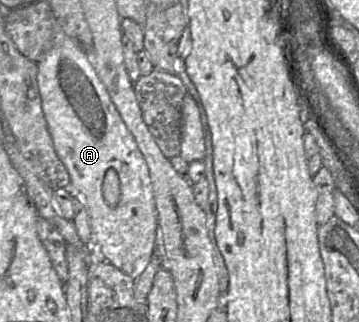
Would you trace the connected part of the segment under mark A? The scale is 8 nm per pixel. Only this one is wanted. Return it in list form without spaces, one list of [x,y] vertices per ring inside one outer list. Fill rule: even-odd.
[[[57,23],[54,24],[51,47],[37,63],[37,67],[42,110],[55,152],[69,174],[70,187],[81,196],[90,216],[93,239],[91,248],[101,259],[134,278],[143,272],[152,257],[158,229],[152,183],[143,155],[99,79],[90,57]],[[108,169],[115,170],[120,183],[120,198],[115,207],[108,205],[102,194],[103,179]]]

